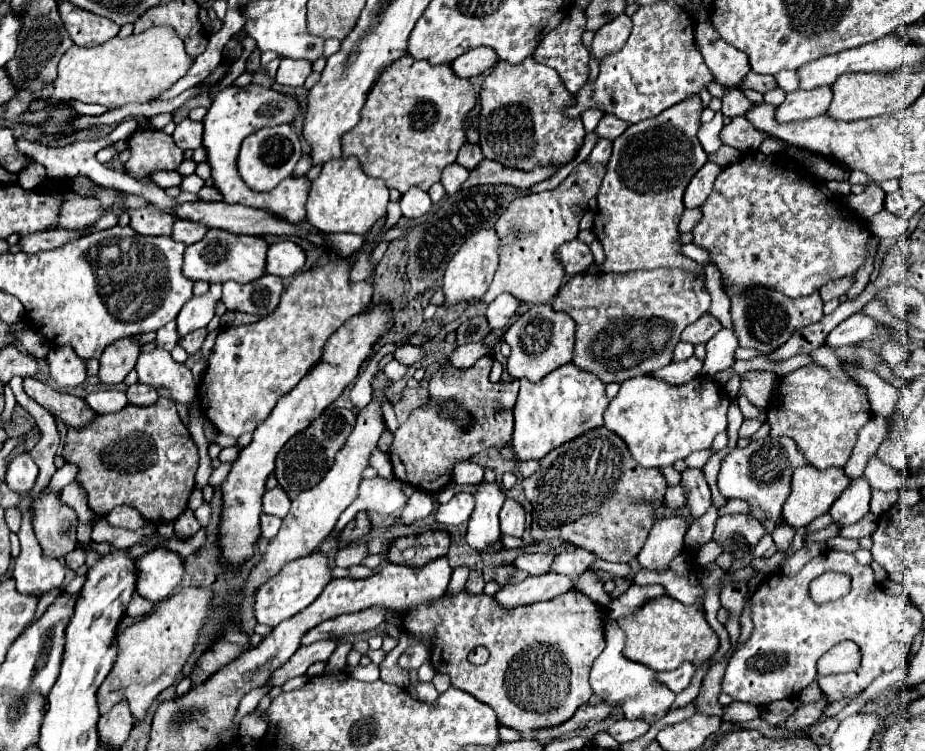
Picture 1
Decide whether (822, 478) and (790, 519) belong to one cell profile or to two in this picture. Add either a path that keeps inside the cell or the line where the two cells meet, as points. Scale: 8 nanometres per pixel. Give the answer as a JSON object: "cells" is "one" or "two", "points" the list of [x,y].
{"cells":"one","points":[[794,508]]}

